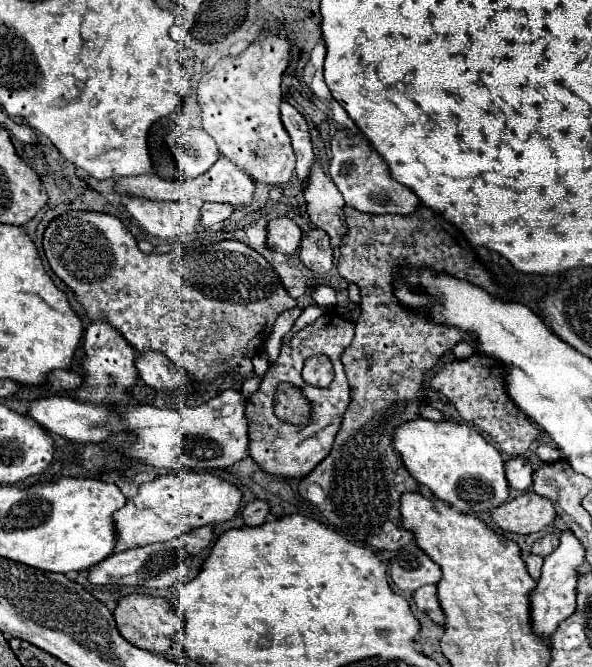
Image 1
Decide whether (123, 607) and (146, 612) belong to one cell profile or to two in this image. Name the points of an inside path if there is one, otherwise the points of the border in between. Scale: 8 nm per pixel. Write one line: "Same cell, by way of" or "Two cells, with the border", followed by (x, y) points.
Same cell, by way of (132, 602)

